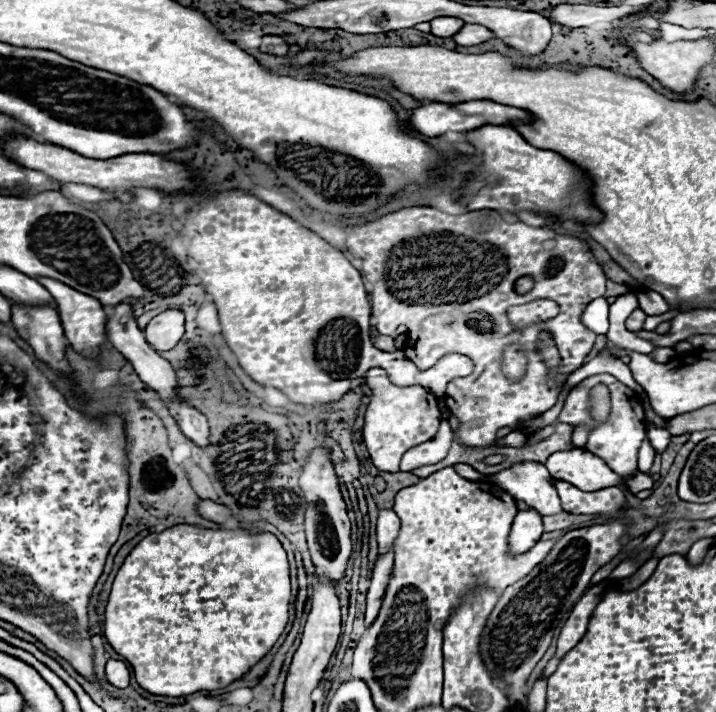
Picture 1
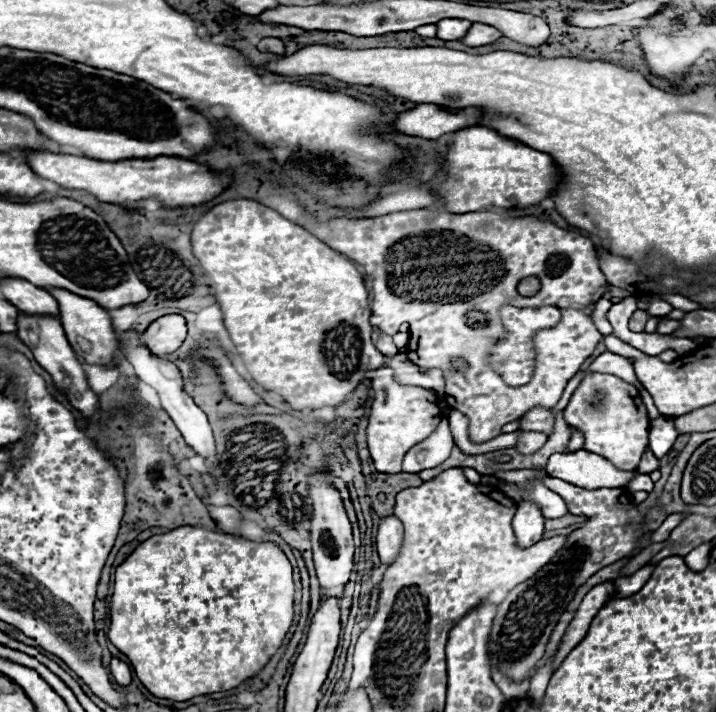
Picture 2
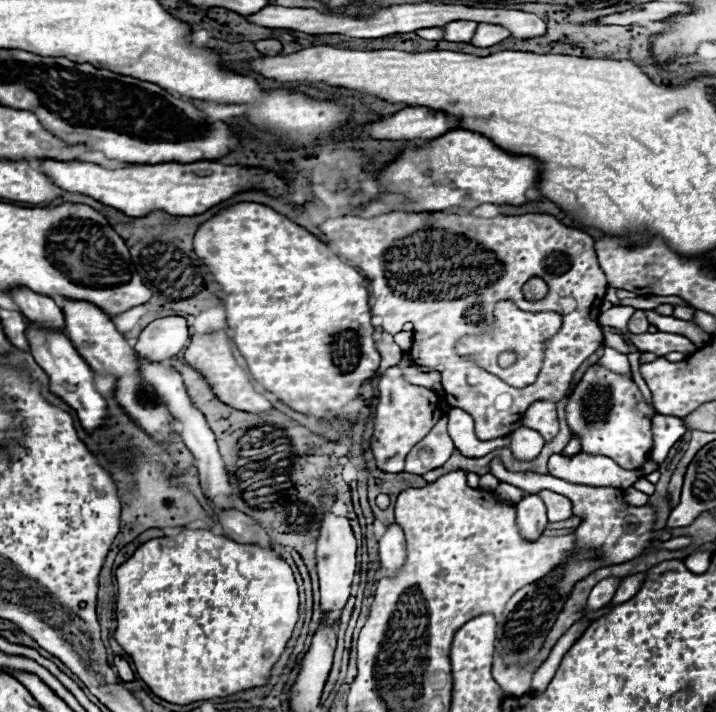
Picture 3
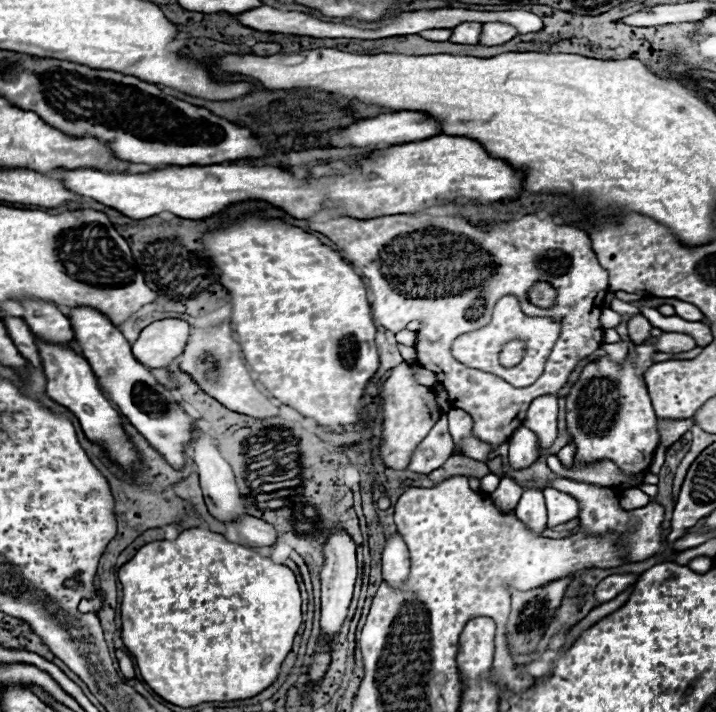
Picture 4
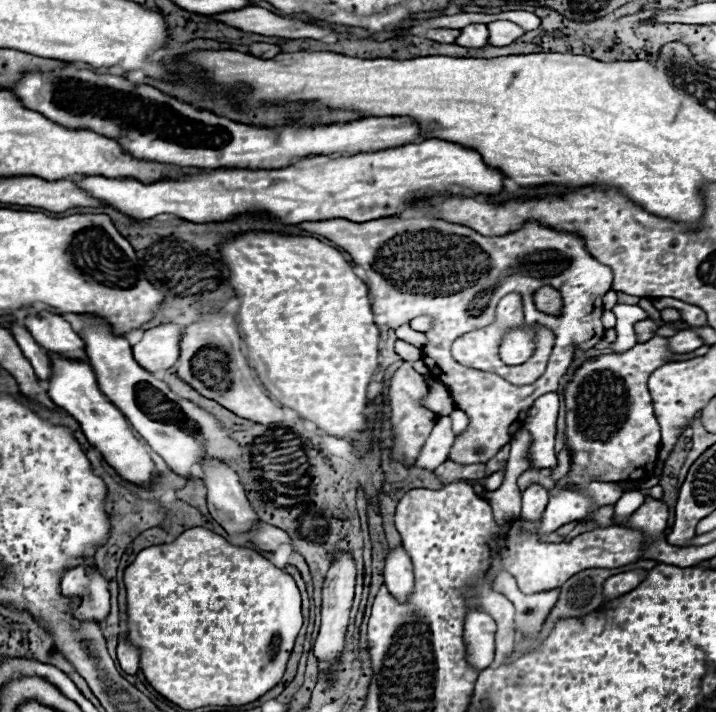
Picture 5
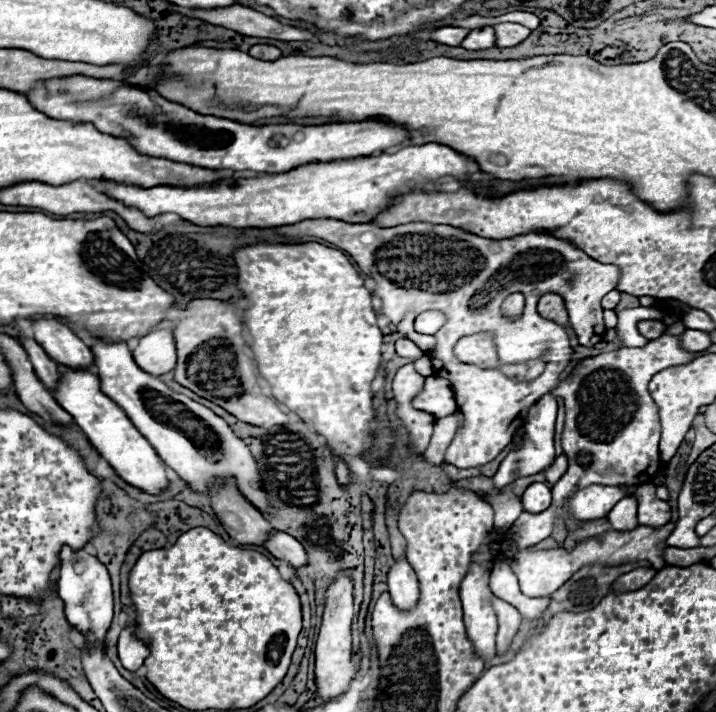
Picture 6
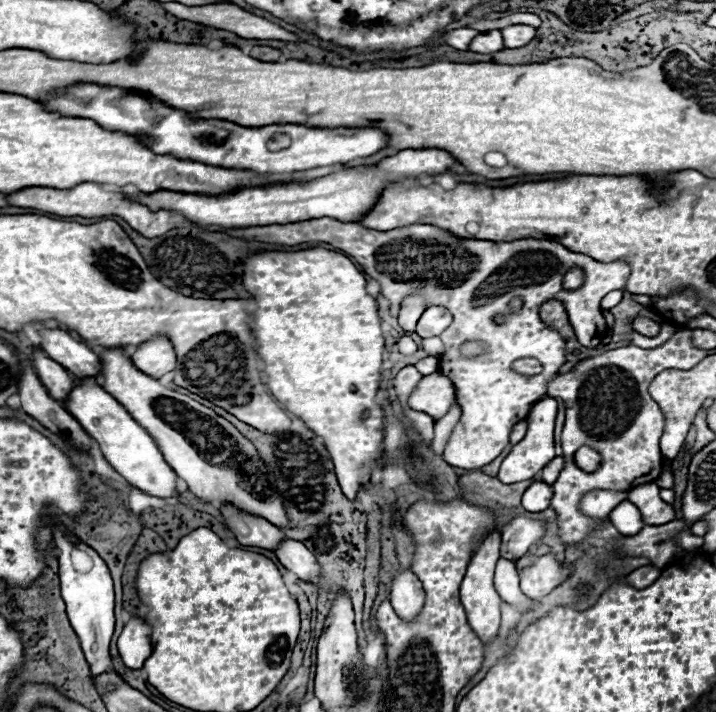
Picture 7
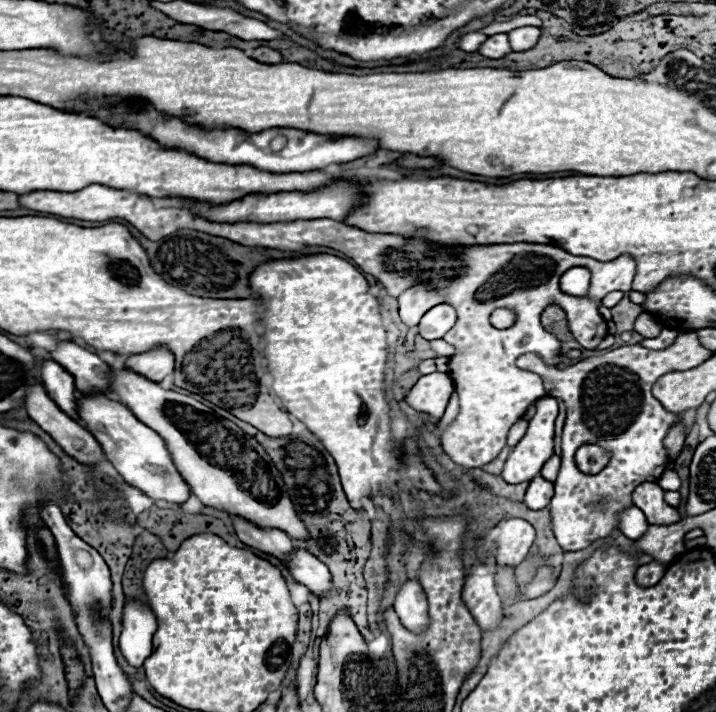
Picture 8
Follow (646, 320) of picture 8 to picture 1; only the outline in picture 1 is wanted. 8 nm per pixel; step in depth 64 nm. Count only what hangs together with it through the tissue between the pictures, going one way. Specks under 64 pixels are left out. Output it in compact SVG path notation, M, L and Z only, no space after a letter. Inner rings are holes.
M636 308L636 310L628 316L628 320L626 320L626 328L632 330L632 332L638 332L638 330L642 330L644 320L646 320L646 314L644 314L640 308Z

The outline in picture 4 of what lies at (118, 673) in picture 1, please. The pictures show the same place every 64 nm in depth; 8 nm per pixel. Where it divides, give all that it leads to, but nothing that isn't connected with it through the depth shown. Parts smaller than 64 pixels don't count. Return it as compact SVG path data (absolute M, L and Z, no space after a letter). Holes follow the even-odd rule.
M116 650L116 658L118 658L118 666L120 666L120 672L124 674L124 678L134 678L134 662L132 662L132 656L124 650Z

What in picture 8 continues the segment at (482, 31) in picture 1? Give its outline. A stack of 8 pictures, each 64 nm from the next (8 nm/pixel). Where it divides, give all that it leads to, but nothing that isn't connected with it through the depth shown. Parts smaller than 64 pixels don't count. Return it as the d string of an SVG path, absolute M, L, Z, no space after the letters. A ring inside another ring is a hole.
M524 26L524 28L508 32L508 36L510 36L512 50L530 50L540 40L540 28Z

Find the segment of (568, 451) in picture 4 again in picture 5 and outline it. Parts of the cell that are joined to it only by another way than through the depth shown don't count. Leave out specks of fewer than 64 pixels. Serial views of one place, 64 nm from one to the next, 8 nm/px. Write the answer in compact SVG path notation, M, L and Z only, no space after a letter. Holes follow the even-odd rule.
M562 450L558 454L558 466L552 470L552 480L560 480L560 476L568 474L568 470L570 470L570 454L568 450Z

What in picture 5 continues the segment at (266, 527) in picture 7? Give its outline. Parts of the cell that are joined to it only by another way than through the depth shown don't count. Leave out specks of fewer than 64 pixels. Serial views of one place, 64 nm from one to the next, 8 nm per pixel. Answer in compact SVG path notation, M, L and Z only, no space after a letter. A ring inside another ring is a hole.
M206 458L202 462L204 466L204 486L208 488L208 510L212 514L212 518L228 532L228 534L248 534L248 530L252 532L256 524L260 524L260 518L258 514L252 510L248 498L246 498L246 492L242 488L242 484L238 482L238 474L220 464L216 458Z

